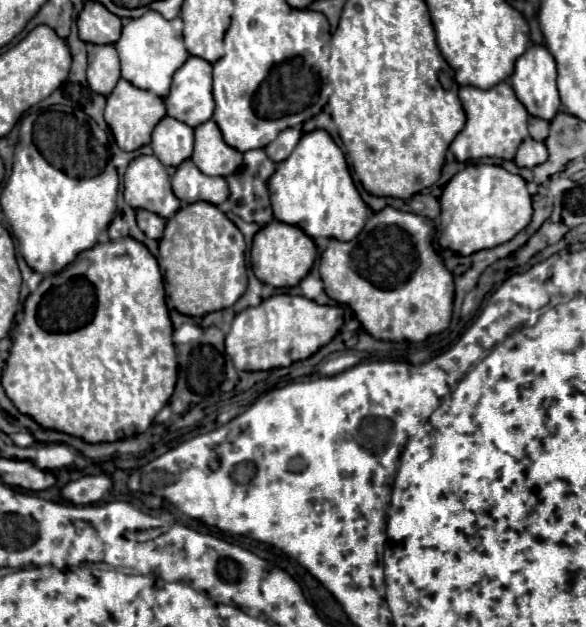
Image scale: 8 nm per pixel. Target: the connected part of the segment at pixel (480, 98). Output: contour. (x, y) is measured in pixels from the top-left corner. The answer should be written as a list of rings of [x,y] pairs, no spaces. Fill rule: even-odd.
[[[498,83],[492,89],[476,89],[476,87],[460,87],[458,97],[466,111],[466,127],[456,135],[450,145],[450,151],[458,161],[482,159],[482,157],[498,157],[498,159],[514,159],[518,145],[528,137],[528,111],[520,105],[508,83]]]

